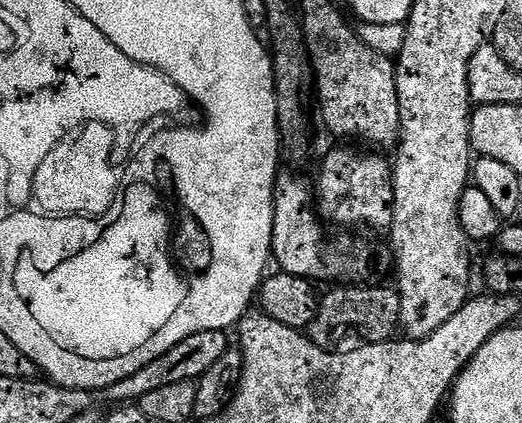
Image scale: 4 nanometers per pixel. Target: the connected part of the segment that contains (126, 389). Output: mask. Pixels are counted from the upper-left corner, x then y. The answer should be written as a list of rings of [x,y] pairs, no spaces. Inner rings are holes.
[[[221,330],[197,332],[193,336],[181,340],[173,348],[169,348],[169,352],[165,352],[157,360],[145,364],[145,368],[133,372],[133,376],[125,376],[125,380],[98,391],[97,398],[103,402],[115,402],[111,404],[135,404],[148,392],[154,392],[156,388],[165,388],[168,384],[195,382],[202,374],[209,372],[209,368],[213,368],[213,364],[217,364],[217,360],[221,360],[221,356],[225,356],[225,352],[229,349],[227,336]]]

